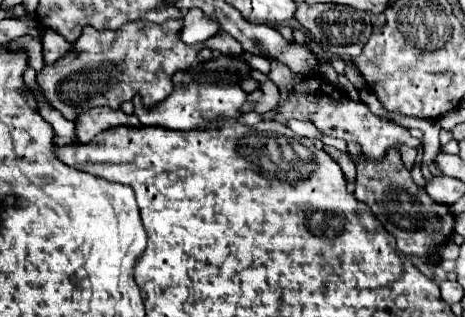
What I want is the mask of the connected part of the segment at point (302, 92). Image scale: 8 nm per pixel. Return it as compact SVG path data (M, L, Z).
M269 59L269 63L271 71L267 73L267 77L279 87L281 93L277 113L273 117L277 123L285 125L291 117L311 121L323 135L339 137L347 143L361 145L361 153L365 155L365 159L383 159L385 151L397 149L401 143L413 149L423 149L423 143L419 139L413 139L405 127L395 121L373 115L365 103L351 101L339 87L331 85L321 75L293 75L293 71L289 71L289 67L285 67L283 63L277 63L275 59Z

